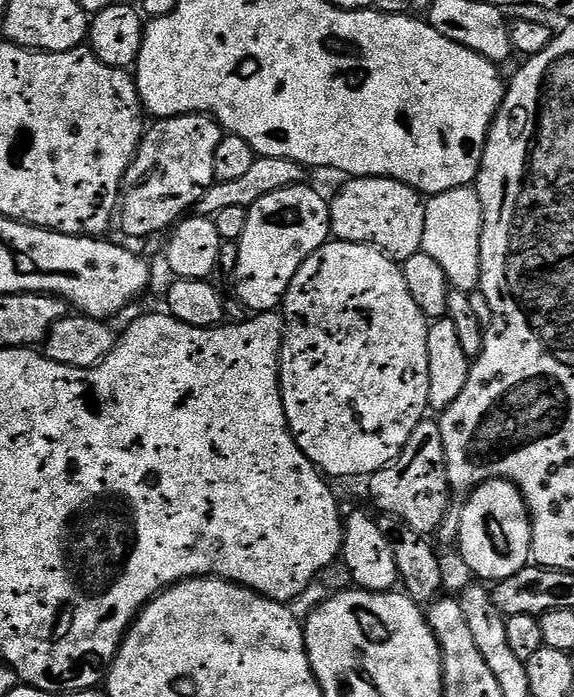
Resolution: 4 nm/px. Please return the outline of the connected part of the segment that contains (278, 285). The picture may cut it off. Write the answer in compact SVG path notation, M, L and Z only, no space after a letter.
M307 183L291 184L288 188L274 190L266 198L258 198L248 209L246 230L238 242L238 262L235 299L249 313L275 312L284 303L284 295L298 274L298 266L327 244L332 231L332 210L327 199L323 200Z

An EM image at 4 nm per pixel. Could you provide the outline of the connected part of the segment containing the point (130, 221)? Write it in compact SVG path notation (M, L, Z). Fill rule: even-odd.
M175 116L174 118L166 118L165 120L156 120L155 123L145 131L144 138L140 142L140 149L136 151L136 157L132 160L132 164L128 168L128 172L124 175L124 186L122 189L122 211L118 216L118 228L125 232L128 236L156 236L159 232L167 233L181 218L189 215L195 209L197 202L202 198L202 194L206 194L206 190L212 187L216 180L214 174L214 150L218 150L221 140L224 139L226 133L220 127L218 121L213 120L210 116Z

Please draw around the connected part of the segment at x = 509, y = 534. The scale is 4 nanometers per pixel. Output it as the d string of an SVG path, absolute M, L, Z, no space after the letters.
M491 480L472 491L463 501L460 514L460 556L477 576L477 581L495 582L518 574L532 560L532 518L524 504L524 495L509 480Z

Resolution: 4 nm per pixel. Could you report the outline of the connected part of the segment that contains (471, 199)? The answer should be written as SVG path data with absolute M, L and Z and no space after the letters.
M475 187L455 188L431 197L425 203L426 226L422 230L422 250L446 270L449 285L469 294L480 286L480 231L482 202Z

